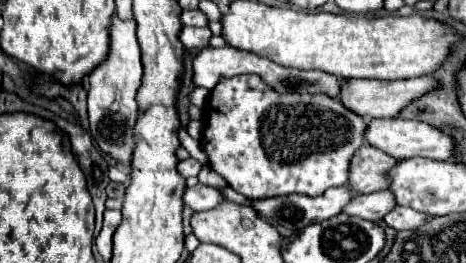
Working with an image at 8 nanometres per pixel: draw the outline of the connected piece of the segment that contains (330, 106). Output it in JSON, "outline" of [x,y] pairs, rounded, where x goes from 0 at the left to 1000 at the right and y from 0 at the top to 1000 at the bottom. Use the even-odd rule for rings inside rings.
{"outline":[[[549,281],[472,304],[451,350],[433,433],[446,471],[429,540],[451,601],[451,639],[481,669],[506,730],[541,760],[609,738],[687,745],[712,707],[742,707],[747,616],[755,616],[755,586],[781,548],[785,456],[738,411],[730,380],[695,357],[592,357]]]}

